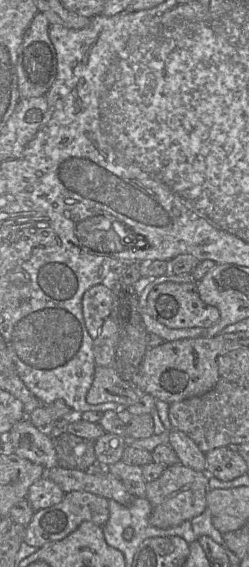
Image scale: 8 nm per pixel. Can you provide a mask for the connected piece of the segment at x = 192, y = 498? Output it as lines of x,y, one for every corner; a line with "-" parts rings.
180,462
167,466
157,479
146,484
146,499
152,506
150,524
160,529
168,529
190,521
204,512
207,508
208,479
207,472
196,471

